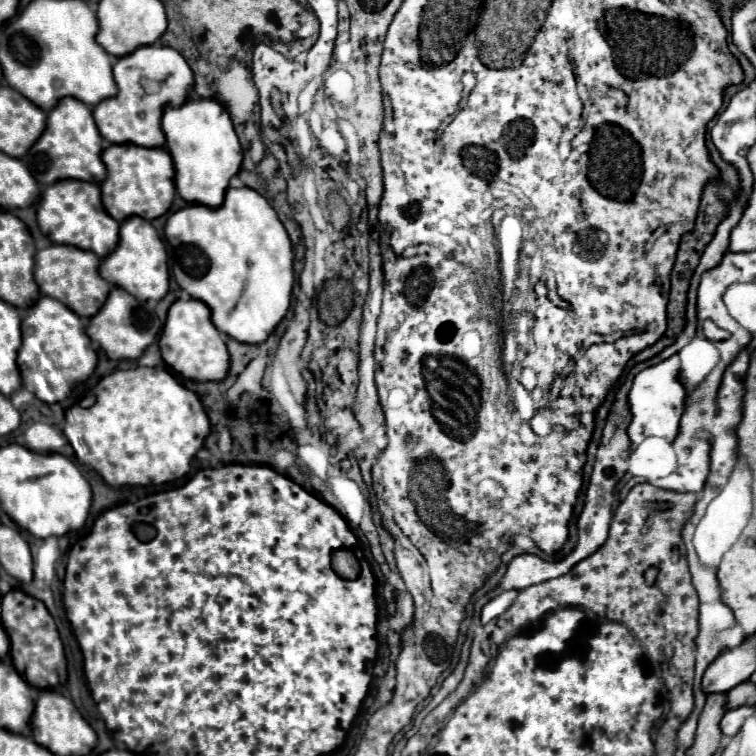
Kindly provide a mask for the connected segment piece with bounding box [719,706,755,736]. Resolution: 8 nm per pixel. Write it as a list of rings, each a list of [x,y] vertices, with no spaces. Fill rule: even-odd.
[[[741,706],[741,708],[735,708],[735,710],[725,712],[725,716],[723,716],[721,724],[719,724],[723,736],[735,736],[739,732],[743,720],[747,716],[751,716],[751,714],[755,714],[755,706]]]

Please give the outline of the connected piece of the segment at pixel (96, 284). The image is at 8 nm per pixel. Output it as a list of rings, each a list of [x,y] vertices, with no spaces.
[[[51,244],[35,254],[35,282],[39,292],[67,304],[67,308],[83,318],[91,318],[95,312],[99,312],[109,294],[109,284],[99,276],[97,268],[99,256],[75,246]]]

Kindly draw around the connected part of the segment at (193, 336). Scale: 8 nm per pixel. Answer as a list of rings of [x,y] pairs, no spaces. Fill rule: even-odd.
[[[175,300],[167,312],[163,332],[159,336],[163,360],[179,374],[191,380],[223,380],[229,370],[229,354],[219,330],[211,322],[211,312],[201,300]]]

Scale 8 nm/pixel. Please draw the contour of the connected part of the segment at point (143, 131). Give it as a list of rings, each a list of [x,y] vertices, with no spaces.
[[[161,44],[141,46],[135,52],[121,56],[113,64],[113,76],[117,82],[117,96],[101,100],[93,106],[93,118],[101,136],[111,144],[137,144],[145,148],[157,148],[165,144],[161,130],[161,114],[167,104],[179,106],[187,100],[189,88],[193,86],[193,72],[185,58]]]

